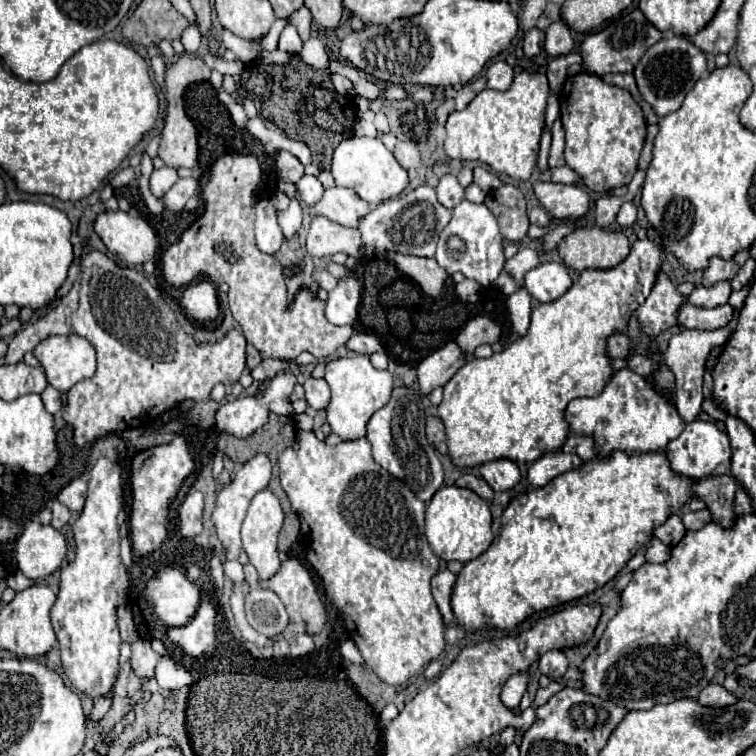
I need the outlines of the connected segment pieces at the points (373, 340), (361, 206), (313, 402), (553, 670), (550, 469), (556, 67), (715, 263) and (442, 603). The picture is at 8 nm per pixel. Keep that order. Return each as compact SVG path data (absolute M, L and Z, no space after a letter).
M363 331L350 336L350 340L346 342L346 348L356 352L356 354L374 354L384 350L384 346L377 335L374 336L374 334Z
M328 188L318 204L312 206L312 216L326 216L348 228L358 228L358 220L372 208L352 188Z
M308 376L306 382L304 382L304 390L306 390L308 406L312 406L314 410L320 410L320 408L328 406L328 402L330 402L330 388L328 388L324 378Z
M550 650L550 652L544 652L538 660L540 664L540 672L544 676L548 676L550 680L558 680L564 676L566 668L568 668L568 660L566 660L566 654L562 650Z
M548 452L542 454L528 470L528 480L532 486L546 486L552 478L560 476L562 472L574 470L582 460L576 454L564 454L564 452Z
M579 52L570 53L564 56L558 56L558 58L552 58L548 62L548 80L550 80L550 88L554 94L560 94L562 90L562 84L566 82L566 70L568 66L578 63L582 64L582 56Z
M748 250L738 252L730 262L726 262L726 260L722 260L722 258L712 258L710 264L708 264L708 268L704 270L704 280L702 280L702 284L704 284L706 288L710 288L710 286L714 286L716 282L722 282L722 280L728 280L728 282L730 282L730 280L738 274L738 270L742 268L742 264L744 264L748 258L750 258Z
M450 570L436 572L434 580L432 580L432 596L434 596L434 600L436 600L436 604L442 612L444 622L454 620L454 614L452 614L452 608L450 608L450 596L452 596L454 582L456 582L456 574L452 574Z

